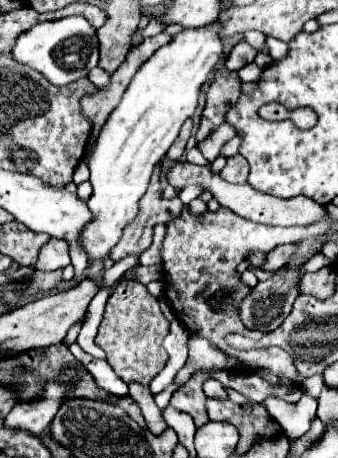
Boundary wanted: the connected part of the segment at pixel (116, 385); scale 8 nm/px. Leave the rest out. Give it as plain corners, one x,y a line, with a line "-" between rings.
76,342
74,344
68,344
68,350
86,366
86,370
94,376
96,384
100,388
104,388
108,394
112,394
112,396
126,396
128,394
128,384
122,382
114,374
114,370
110,368
110,364
106,360
96,360
94,356
86,354

